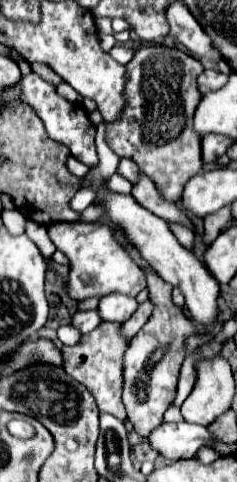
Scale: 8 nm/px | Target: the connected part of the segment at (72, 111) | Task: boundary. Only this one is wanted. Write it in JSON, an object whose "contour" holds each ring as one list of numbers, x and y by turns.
{"contour":[[28,74,20,80,20,98,24,98,24,102,28,102,28,106,34,108,36,116,44,122,46,132,66,144,72,152,72,156,76,156,80,162,84,162,86,166,94,168,98,164,98,154,96,154,96,146,94,146,94,136,96,136,96,128,94,124,88,120,88,112,82,108,80,102,68,102,62,96,56,94,56,88,50,86,48,82,44,82,38,74]]}

